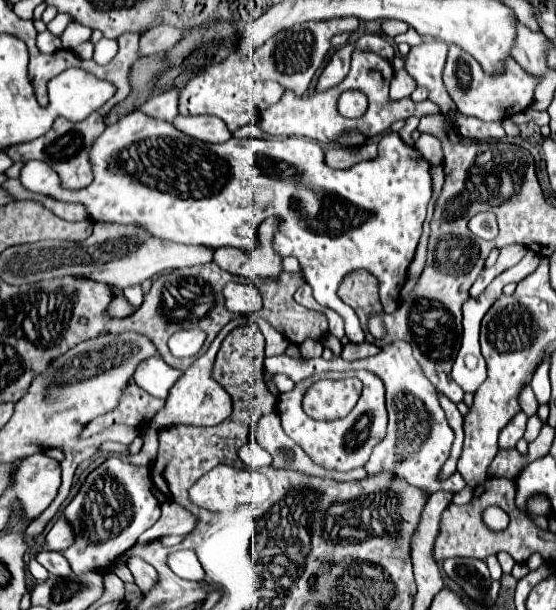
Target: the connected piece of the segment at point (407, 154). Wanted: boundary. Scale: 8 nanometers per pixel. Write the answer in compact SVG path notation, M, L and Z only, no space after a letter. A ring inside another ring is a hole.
M132 111L118 123L106 127L104 133L96 139L90 149L90 165L94 181L80 191L64 191L58 179L52 177L52 169L40 161L24 163L18 179L28 191L42 193L66 203L82 203L88 211L88 219L94 219L96 223L102 221L136 225L158 239L206 245L214 249L236 247L246 253L256 253L260 247L260 223L270 215L278 215L282 219L282 227L274 237L276 251L280 251L284 257L294 255L300 259L306 283L314 289L314 299L344 319L346 337L352 343L362 343L364 331L360 329L354 309L336 295L340 281L354 269L370 271L380 283L384 313L393 313L400 303L406 271L422 235L426 207L432 197L430 163L420 155L420 151L402 143L398 133L386 133L382 137L380 155L376 159L356 163L350 169L330 169L324 163L322 147L316 141L304 137L286 137L274 141L232 137L222 145L212 145L176 131L172 123L148 119L140 115L140 111ZM264 189L270 191L266 203L262 203Z

